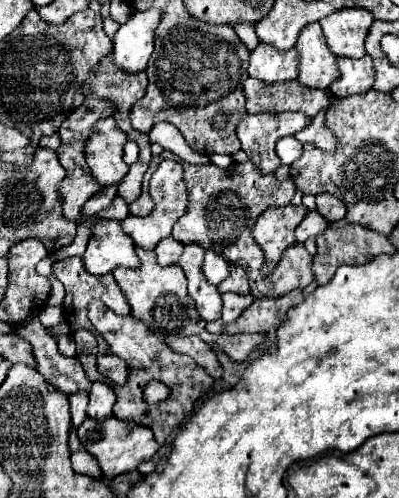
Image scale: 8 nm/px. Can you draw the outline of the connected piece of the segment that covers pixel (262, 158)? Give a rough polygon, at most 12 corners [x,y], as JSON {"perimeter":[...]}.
{"perimeter":[[246,113],[236,133],[262,173],[280,159],[274,145],[308,127],[302,113]]}

